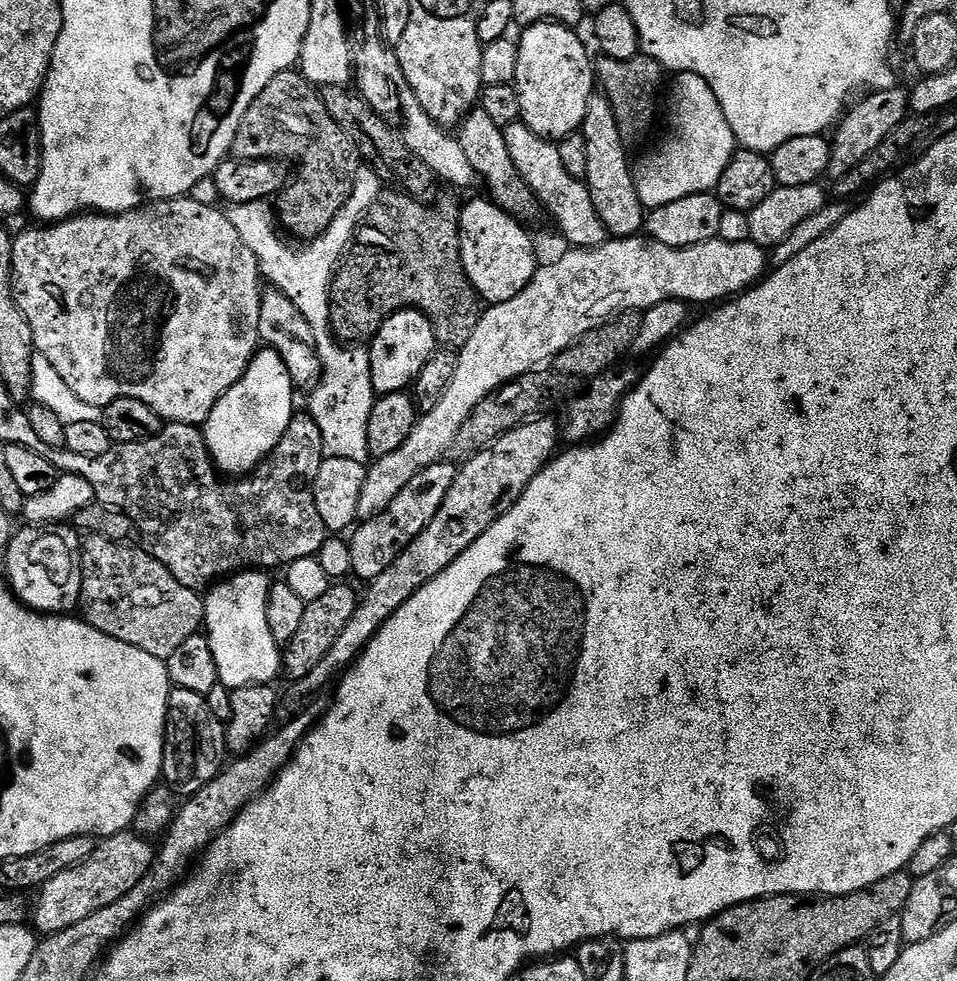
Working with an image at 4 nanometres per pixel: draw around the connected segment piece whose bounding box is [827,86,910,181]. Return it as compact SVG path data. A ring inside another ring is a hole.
M903 86L872 90L865 95L868 96L865 100L857 99L843 113L842 119L834 128L836 137L831 137L830 140L832 157L830 158L827 175L832 176L833 181L840 180L848 171L854 170L859 163L863 162L868 155L873 154L874 150L877 150L878 146L881 145L882 140L910 116L909 95L909 89L907 87L903 88Z

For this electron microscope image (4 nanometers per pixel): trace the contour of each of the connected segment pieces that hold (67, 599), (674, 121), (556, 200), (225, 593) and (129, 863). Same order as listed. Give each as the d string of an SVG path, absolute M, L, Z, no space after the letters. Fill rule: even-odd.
M67 523L24 526L8 543L8 577L6 583L16 599L35 612L68 614L80 603L82 590L82 536Z
M681 72L672 84L672 101L668 104L668 133L653 152L648 152L632 169L634 186L645 209L678 202L690 194L712 192L722 178L722 170L738 151L736 135L722 114L710 82L698 74Z
M511 124L504 128L506 150L510 150L510 162L518 170L518 174L530 186L541 205L552 215L556 228L569 240L572 248L598 248L609 239L602 218L598 218L598 210L594 210L594 202L590 198L590 190L584 180L574 178L562 166L562 158L558 155L553 141L534 134L523 124Z
M241 570L227 578L221 579L219 582L211 585L207 589L204 596L204 623L206 635L210 642L210 650L214 650L214 666L218 666L218 674L220 675L219 683L224 684L230 690L233 688L241 688L242 686L250 686L251 684L272 684L275 676L278 677L282 672L282 648L274 642L274 634L270 634L270 626L266 626L266 602L268 601L268 589L270 587L269 573L264 570Z
M132 830L103 837L86 862L70 870L62 870L58 878L50 878L50 882L39 889L36 908L34 904L30 912L35 931L40 934L61 932L130 894L130 890L134 890L134 886L146 878L156 858L157 849L148 844L151 843L145 837L136 835Z

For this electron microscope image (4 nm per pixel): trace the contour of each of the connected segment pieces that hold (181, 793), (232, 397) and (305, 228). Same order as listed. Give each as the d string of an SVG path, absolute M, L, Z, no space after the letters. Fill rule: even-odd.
M173 687L168 694L168 721L164 727L163 783L177 797L187 798L206 786L225 767L228 742L225 721L214 718L207 696Z
M261 347L250 362L246 374L242 374L242 378L233 388L226 390L226 394L216 403L214 410L210 410L208 420L202 426L204 441L212 456L212 463L221 473L232 478L240 478L267 460L268 455L276 449L278 442L286 434L292 421L294 415L292 391L294 385L286 370L286 362L282 362L282 358L273 348Z
M296 70L279 72L274 78L270 78L270 82L266 82L266 90L262 90L262 94L258 94L258 98L250 102L250 110L246 110L234 134L231 155L237 160L278 160L292 166L297 164L288 187L278 197L278 220L300 242L315 240L328 229L330 222L334 222L334 218L352 197L356 188L356 175L362 167L360 151L354 146L354 142L350 142L342 126L338 126L338 122L330 118L330 110L326 110L323 95Z

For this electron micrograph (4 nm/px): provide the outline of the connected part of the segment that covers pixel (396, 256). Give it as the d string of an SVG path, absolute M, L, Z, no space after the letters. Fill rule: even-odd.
M399 190L381 191L379 198L370 206L370 210L360 221L360 226L356 230L354 243L349 247L346 255L341 259L328 289L330 298L330 326L332 334L345 346L360 346L365 342L370 342L382 330L382 326L391 318L395 312L401 312L404 308L414 308L421 312L430 322L430 326L436 335L437 345L448 350L459 350L466 342L470 342L470 334L478 326L482 315L482 301L476 295L476 289L468 281L468 276L464 273L464 263L460 261L460 208L452 204L440 204L437 208L427 208L423 199L409 196L408 193Z

